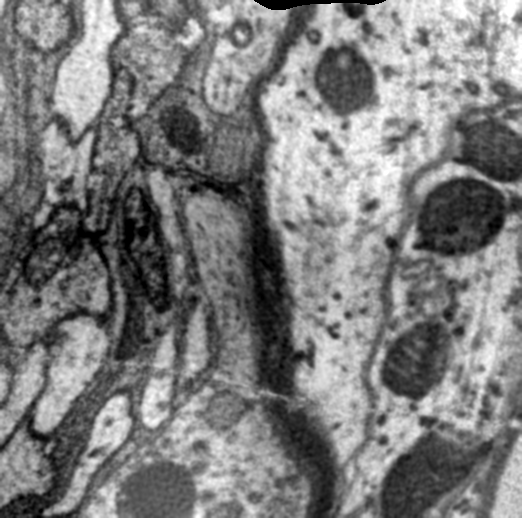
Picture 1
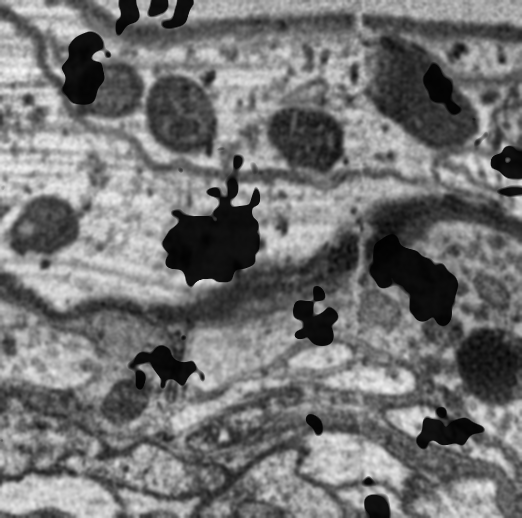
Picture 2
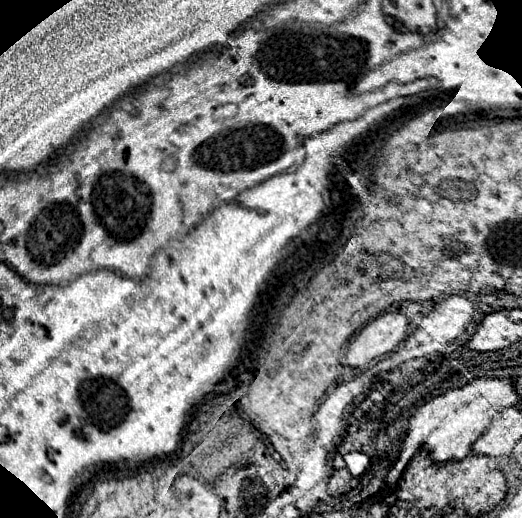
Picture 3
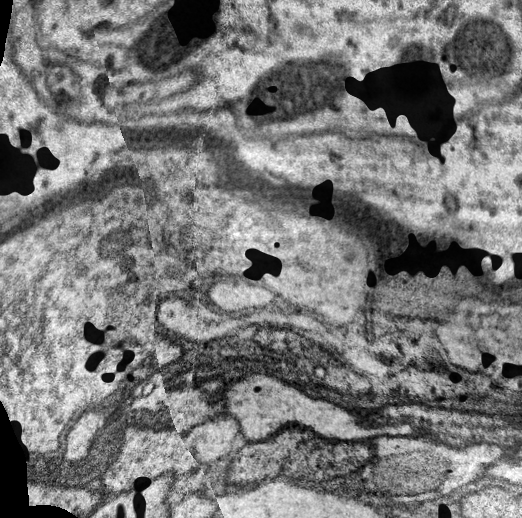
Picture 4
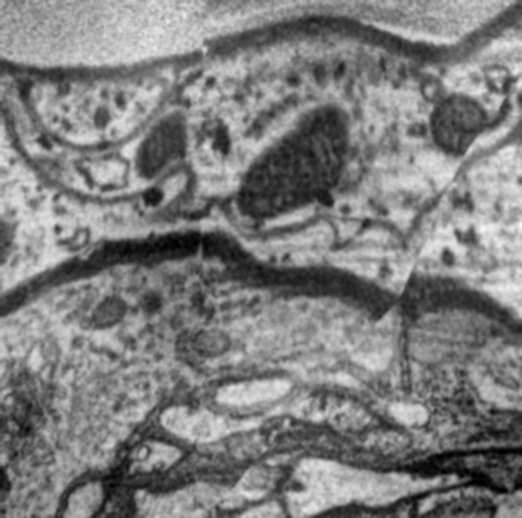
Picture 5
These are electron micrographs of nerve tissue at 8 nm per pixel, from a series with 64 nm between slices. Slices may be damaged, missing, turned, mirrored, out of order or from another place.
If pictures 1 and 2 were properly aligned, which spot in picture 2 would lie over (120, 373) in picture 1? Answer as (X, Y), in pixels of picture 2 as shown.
(370, 418)

